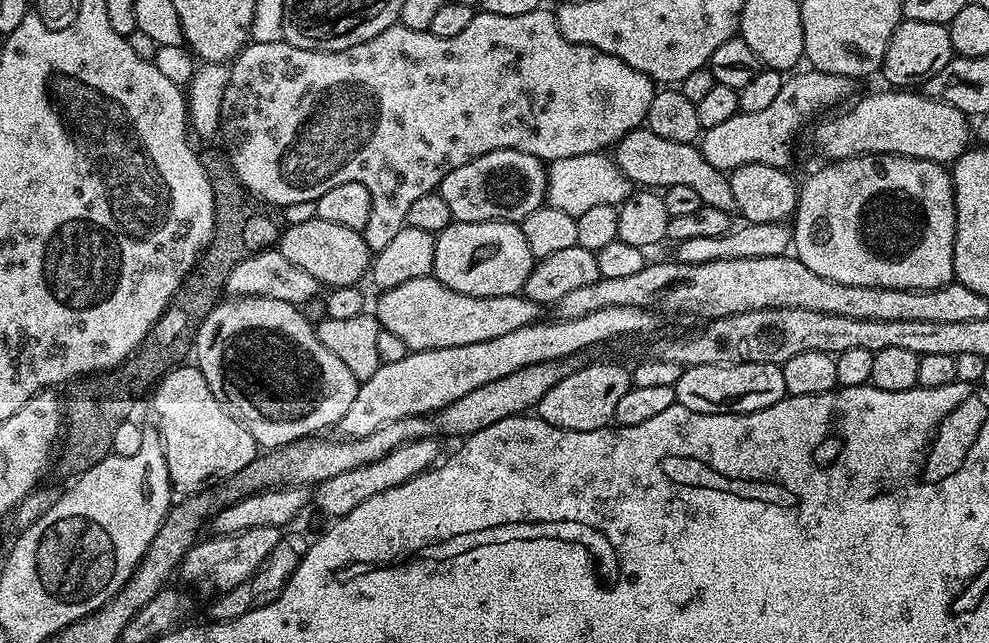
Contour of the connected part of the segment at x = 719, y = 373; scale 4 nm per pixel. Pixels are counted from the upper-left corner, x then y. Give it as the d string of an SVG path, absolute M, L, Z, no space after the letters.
M739 364L738 366L694 366L684 368L675 384L676 403L698 414L750 414L774 406L788 395L778 364Z

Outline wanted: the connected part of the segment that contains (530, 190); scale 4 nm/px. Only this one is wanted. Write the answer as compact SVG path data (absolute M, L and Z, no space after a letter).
M513 148L494 150L466 162L466 166L458 166L458 170L450 170L450 174L442 178L438 191L442 198L446 198L453 221L505 220L515 224L524 220L526 214L534 214L534 210L547 201L548 170L545 161L534 154Z

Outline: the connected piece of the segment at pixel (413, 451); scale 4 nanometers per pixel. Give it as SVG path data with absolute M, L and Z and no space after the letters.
M436 438L406 442L402 446L390 450L390 454L378 458L378 462L358 466L358 470L346 470L346 474L337 474L335 478L326 478L326 482L315 487L314 504L317 504L326 515L332 516L331 518L350 514L350 510L362 506L362 502L366 502L366 498L374 498L374 494L382 494L382 490L402 486L402 482L414 478L419 472L427 472L441 459L440 444L441 441Z

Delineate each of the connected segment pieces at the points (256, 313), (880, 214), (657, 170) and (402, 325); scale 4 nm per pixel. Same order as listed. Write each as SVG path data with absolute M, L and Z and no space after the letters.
M265 296L228 298L213 308L210 315L199 324L194 333L195 367L199 368L200 373L206 378L210 390L214 390L214 398L218 398L218 402L225 404L229 412L238 418L238 422L242 422L242 426L246 426L246 430L250 430L257 445L264 450L283 448L285 444L292 444L295 440L315 437L317 434L323 433L320 431L330 427L331 424L332 427L339 425L342 414L346 414L346 410L350 410L350 402L354 402L354 394L358 394L360 389L360 384L354 378L354 374L350 374L349 368L335 354L330 354L330 350L326 350L326 346L322 346L322 342L318 342L313 321L308 321L300 312L303 311L297 305L282 302L278 298L266 298Z
M852 156L848 160L828 162L823 165L808 181L799 185L800 197L796 203L796 214L792 229L794 255L801 260L814 274L830 282L843 282L845 286L878 286L890 290L914 290L925 292L941 288L954 280L954 234L956 233L956 207L952 174L945 165L935 164L933 160L919 160L909 156Z
M641 126L623 136L614 146L614 159L633 185L652 190L689 186L697 191L704 204L729 213L735 211L734 194L731 193L727 173L718 170L696 144L667 141Z
M435 276L410 278L410 282L402 282L393 288L383 289L379 293L380 301L374 307L374 315L380 322L381 329L390 331L402 338L409 352L422 350L438 350L446 346L470 346L470 342L486 342L490 338L498 338L501 334L510 334L510 330L522 330L522 326L535 324L542 316L541 305L530 302L524 295L514 296L467 296L450 290Z

